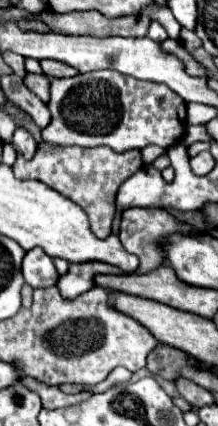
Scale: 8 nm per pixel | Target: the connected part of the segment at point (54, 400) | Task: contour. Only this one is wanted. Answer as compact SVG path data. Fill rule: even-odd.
M22 378L22 384L36 392L42 400L42 408L48 410L56 410L56 408L66 408L66 406L74 406L82 400L86 400L90 396L90 392L80 392L80 394L64 394L60 392L60 388L50 388L50 386L40 386L40 382L34 382L34 378Z

